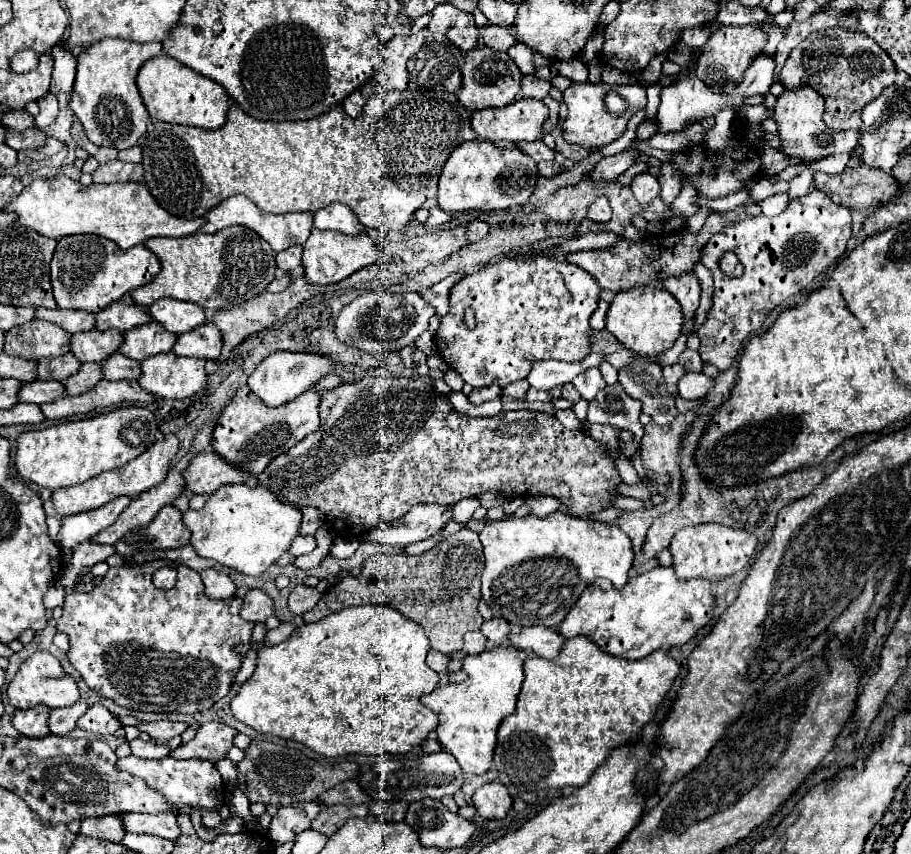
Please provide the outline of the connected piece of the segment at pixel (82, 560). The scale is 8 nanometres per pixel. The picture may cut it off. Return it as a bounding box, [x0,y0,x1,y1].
[59,539,115,587]

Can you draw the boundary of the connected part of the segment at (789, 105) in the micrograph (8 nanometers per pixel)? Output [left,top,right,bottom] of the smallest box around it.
[773,85,859,161]

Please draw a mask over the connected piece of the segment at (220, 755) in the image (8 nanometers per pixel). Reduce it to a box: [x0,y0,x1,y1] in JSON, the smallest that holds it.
[171,723,237,763]

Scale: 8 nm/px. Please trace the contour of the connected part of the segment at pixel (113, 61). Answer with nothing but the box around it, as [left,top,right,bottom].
[71,39,161,149]

